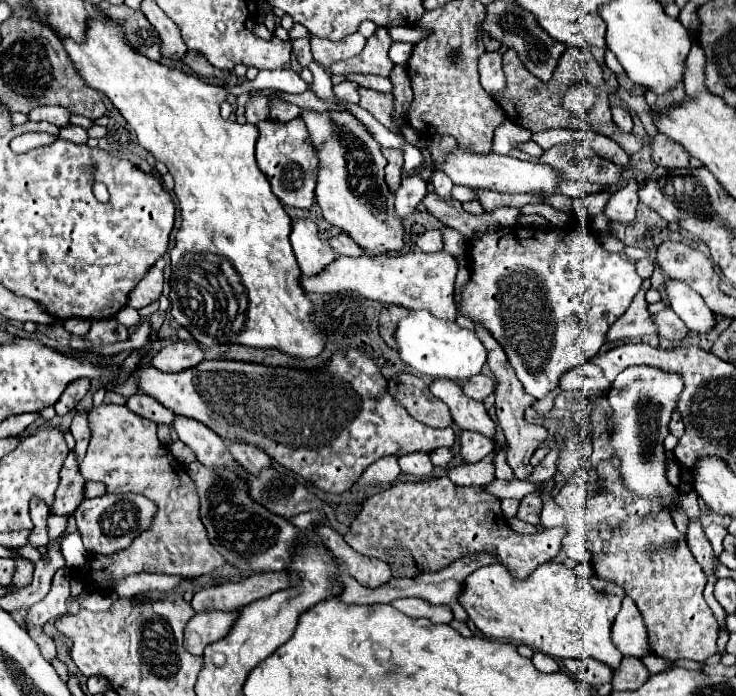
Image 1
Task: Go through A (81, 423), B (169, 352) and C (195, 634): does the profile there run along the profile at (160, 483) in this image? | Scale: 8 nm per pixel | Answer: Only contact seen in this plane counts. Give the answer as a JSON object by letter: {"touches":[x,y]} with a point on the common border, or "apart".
{"A":{"touches":[90,437]},"B":"apart","C":"apart"}

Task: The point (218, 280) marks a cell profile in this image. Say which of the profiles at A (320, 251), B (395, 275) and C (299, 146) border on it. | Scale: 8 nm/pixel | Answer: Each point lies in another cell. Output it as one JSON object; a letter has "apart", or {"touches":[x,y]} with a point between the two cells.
{"A":{"touches":[293,250]},"B":{"touches":[302,285]},"C":{"touches":[262,171]}}

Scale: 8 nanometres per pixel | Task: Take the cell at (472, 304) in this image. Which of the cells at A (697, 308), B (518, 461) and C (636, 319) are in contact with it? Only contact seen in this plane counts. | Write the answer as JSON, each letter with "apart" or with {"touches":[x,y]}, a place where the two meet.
{"A":"apart","B":{"touches":[507,360]},"C":{"touches":[621,314]}}

